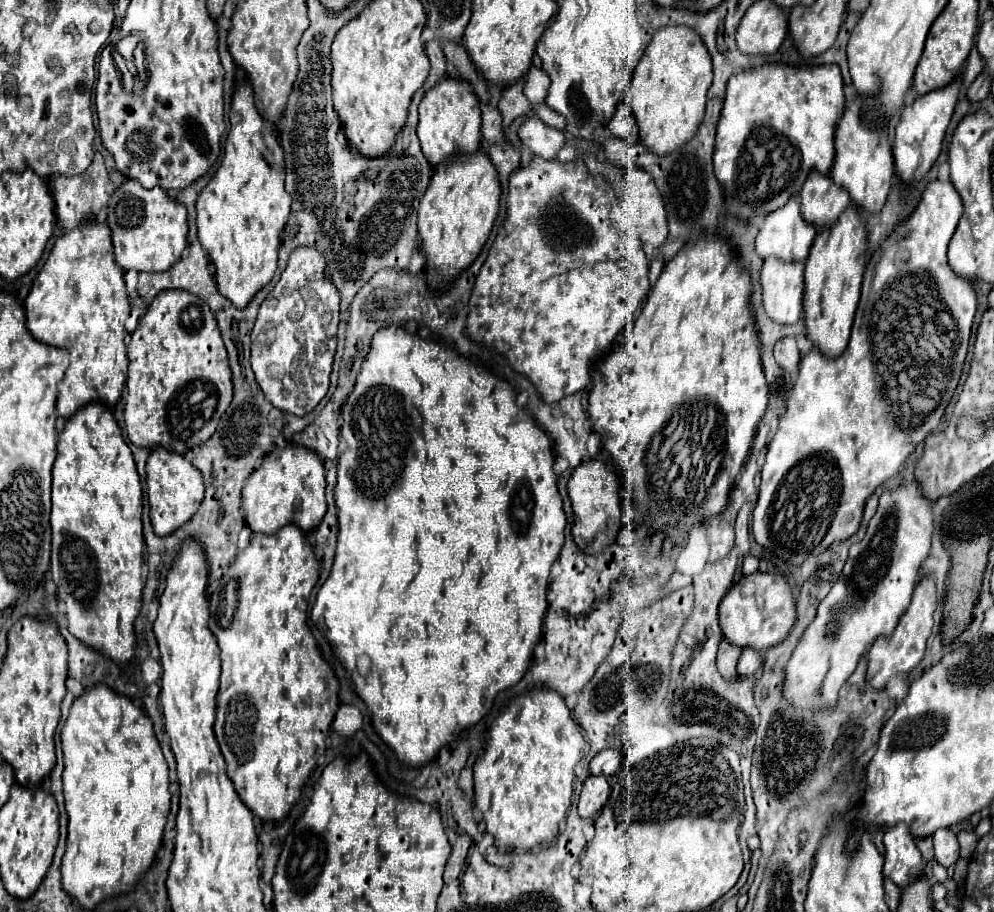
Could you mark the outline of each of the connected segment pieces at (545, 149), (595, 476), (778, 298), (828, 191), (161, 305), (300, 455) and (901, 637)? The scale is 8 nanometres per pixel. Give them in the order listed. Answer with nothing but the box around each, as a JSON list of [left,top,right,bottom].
[[517,116,565,158],[567,458,621,552],[761,258,803,324],[799,172,849,230],[125,290,233,454],[241,442,327,534],[867,576,937,690]]

